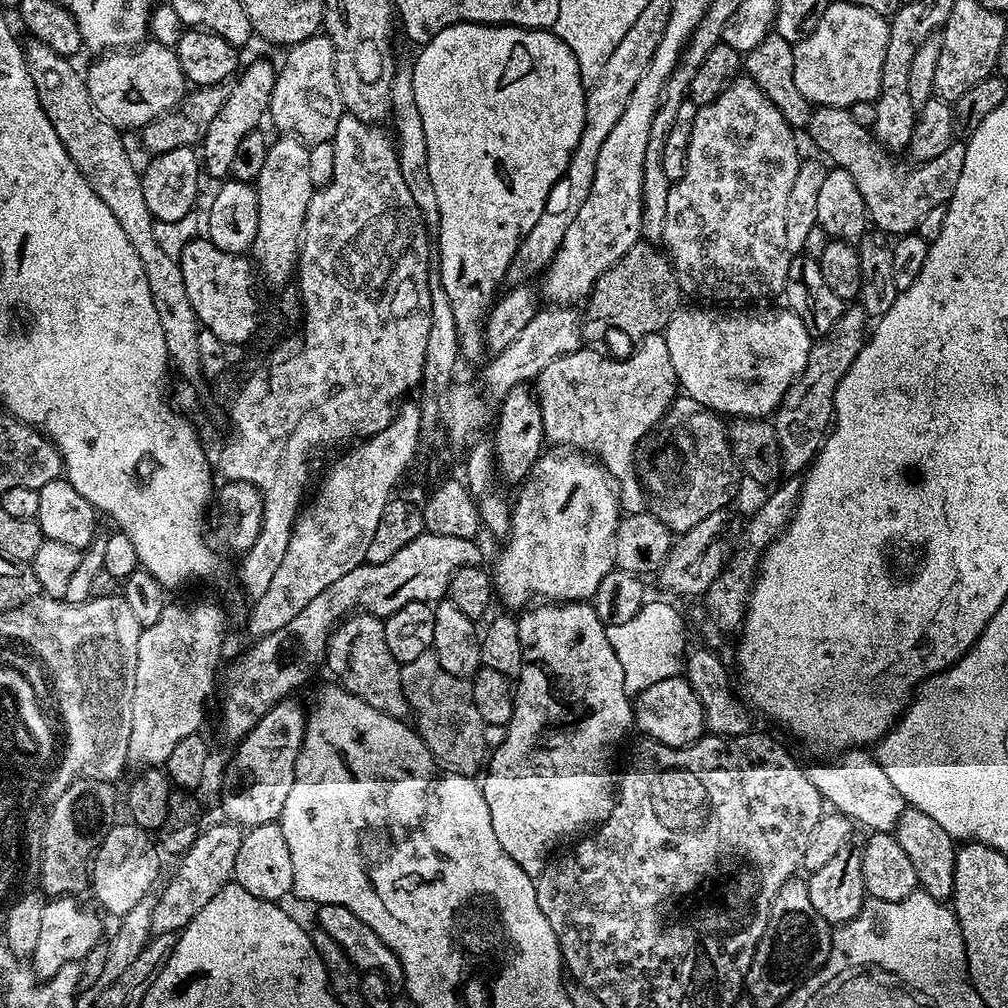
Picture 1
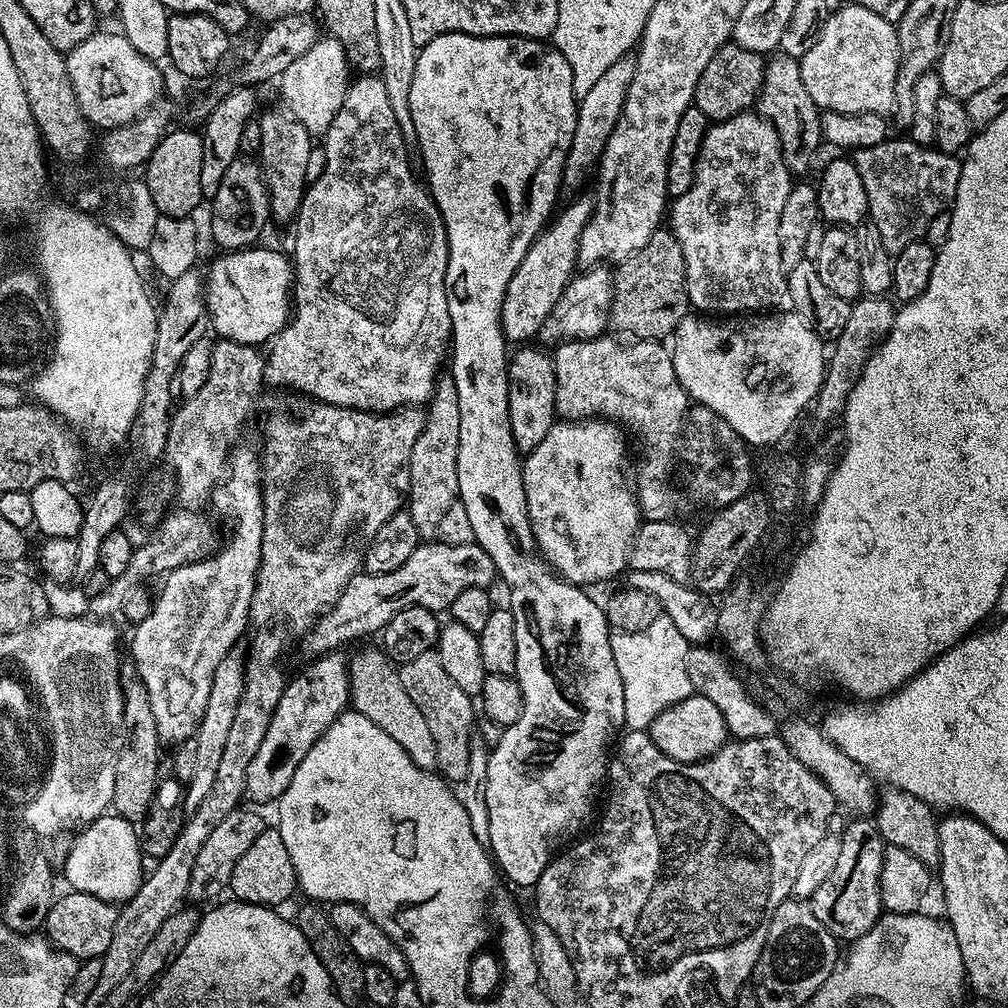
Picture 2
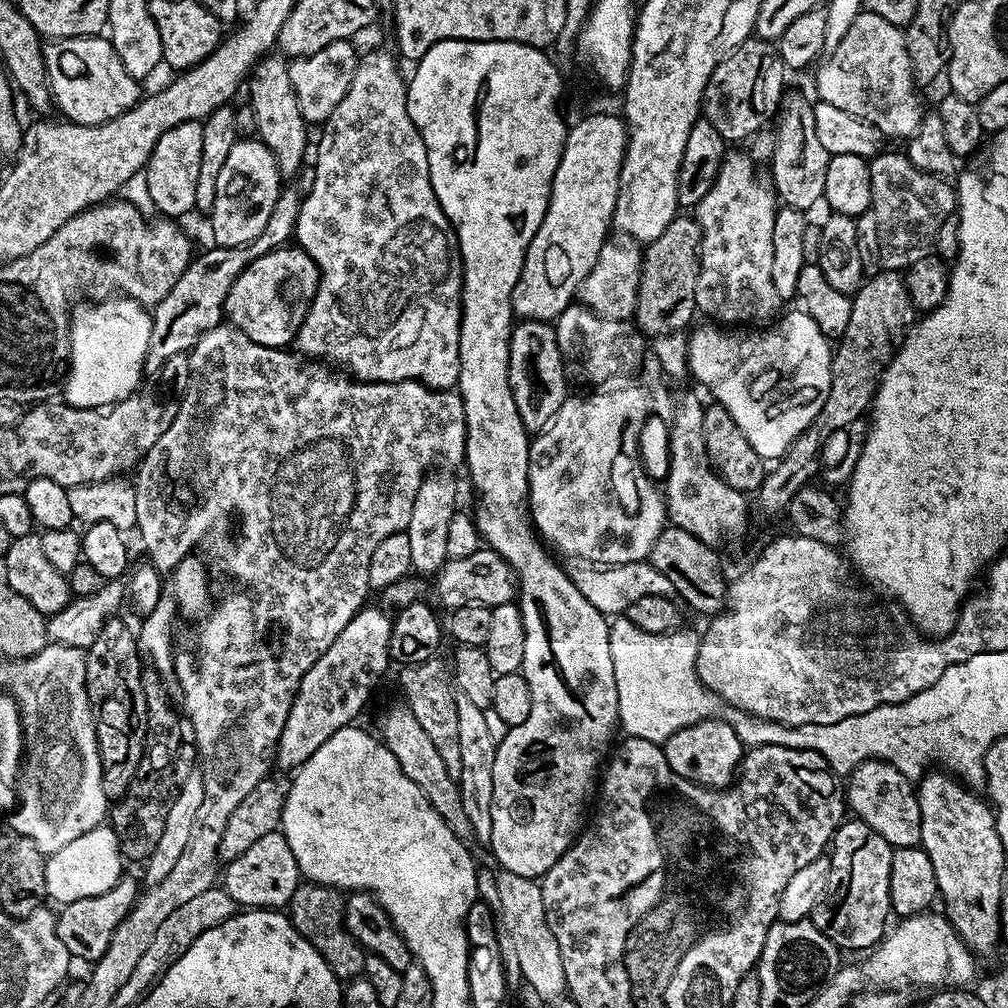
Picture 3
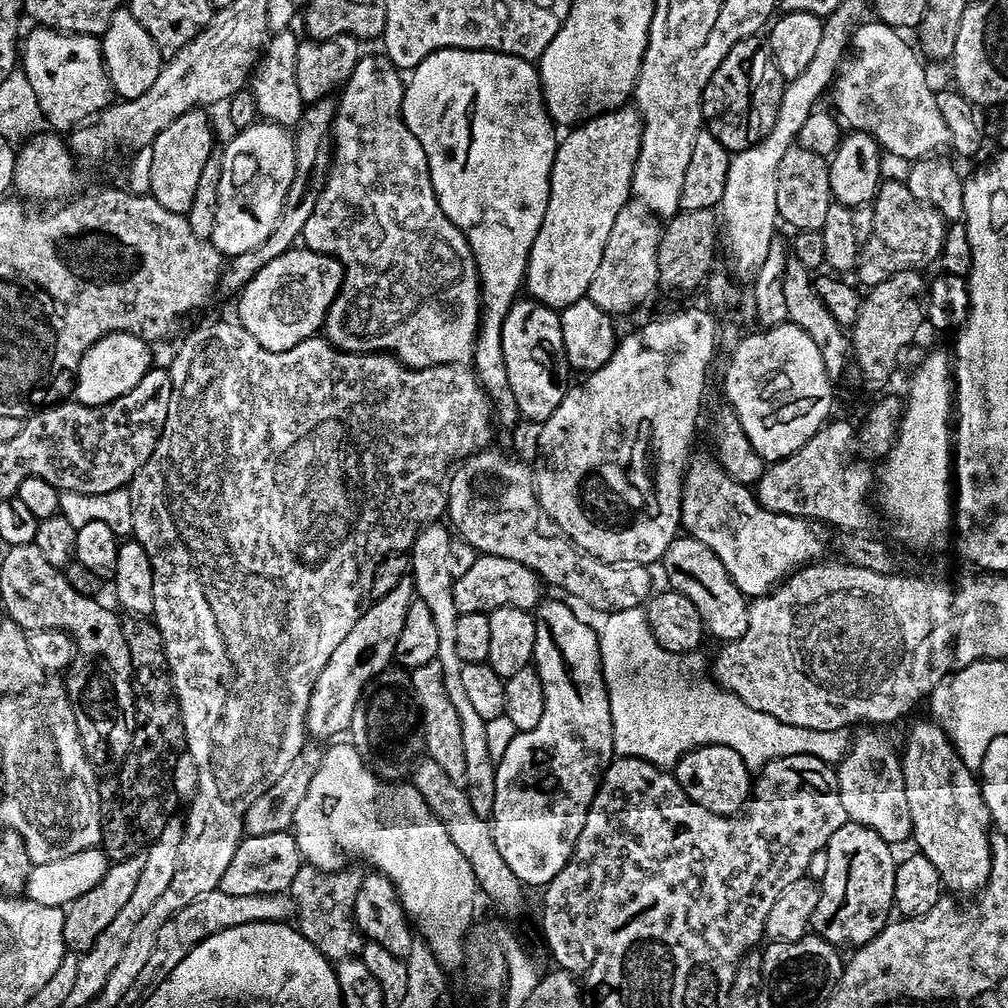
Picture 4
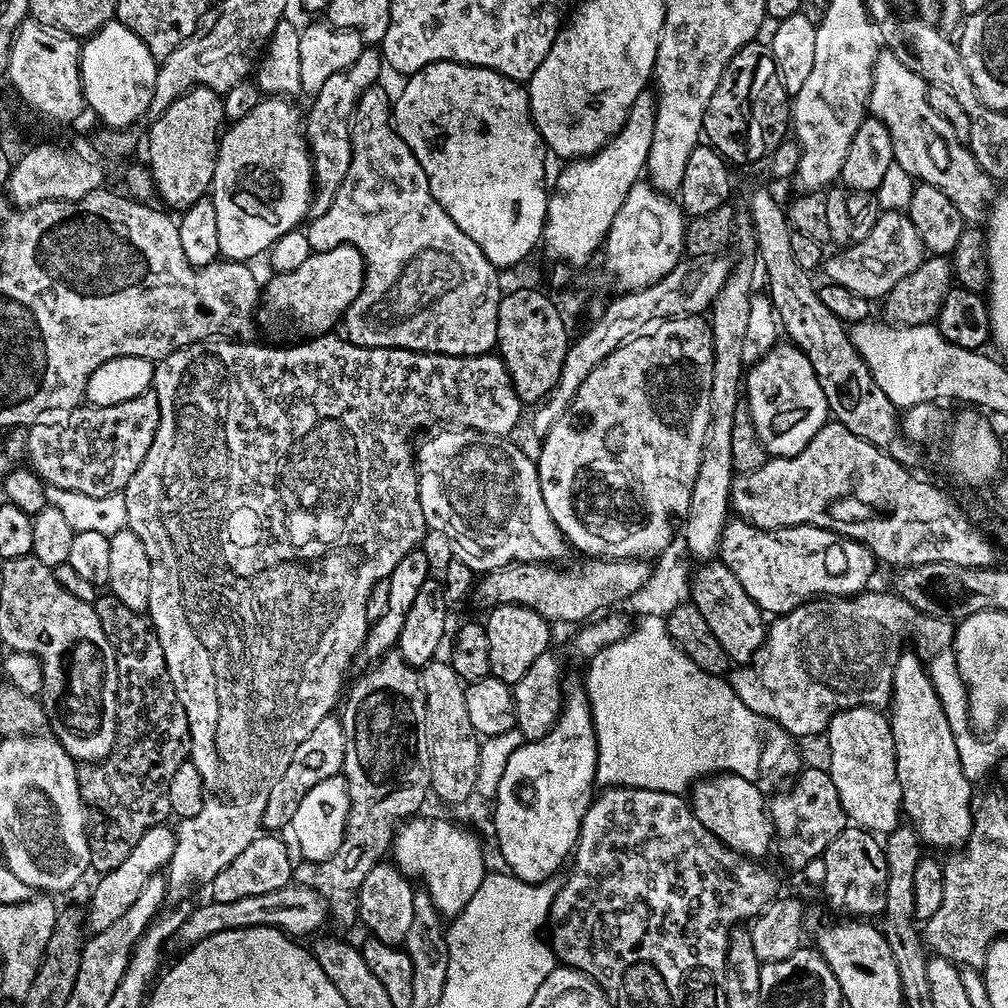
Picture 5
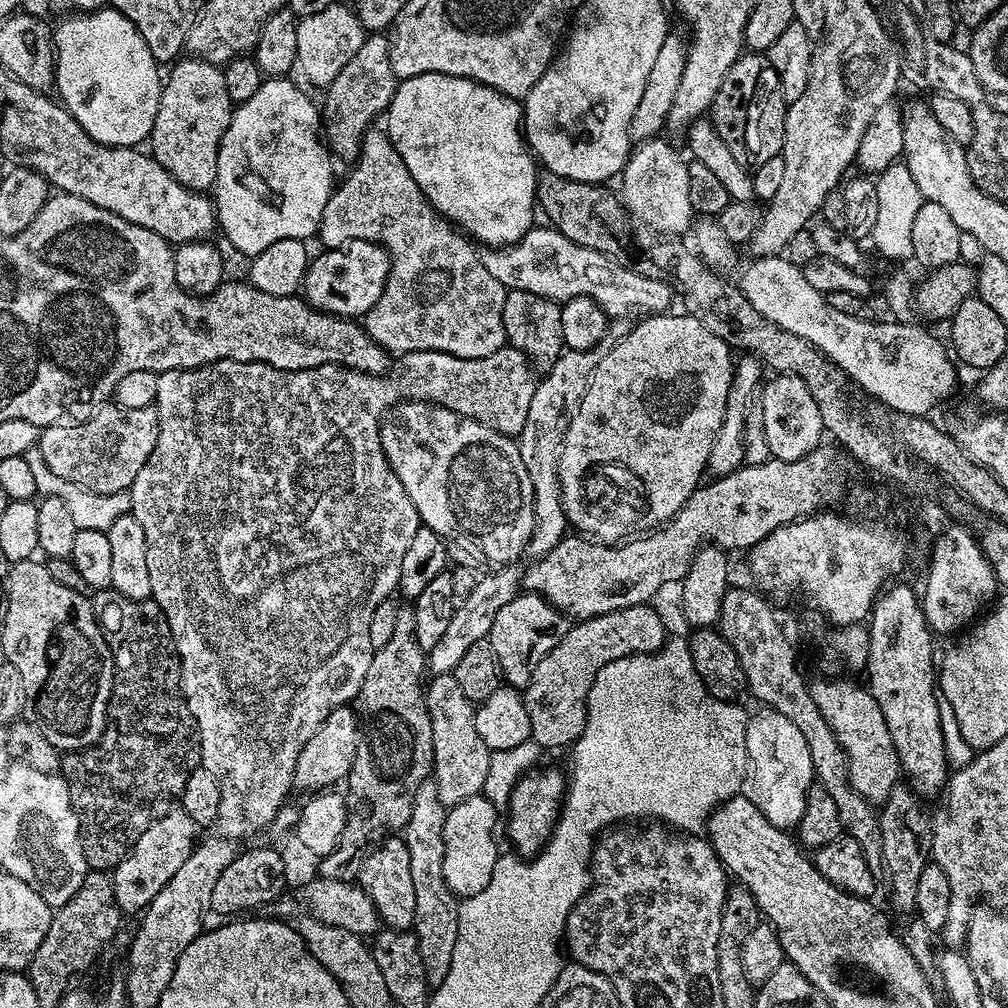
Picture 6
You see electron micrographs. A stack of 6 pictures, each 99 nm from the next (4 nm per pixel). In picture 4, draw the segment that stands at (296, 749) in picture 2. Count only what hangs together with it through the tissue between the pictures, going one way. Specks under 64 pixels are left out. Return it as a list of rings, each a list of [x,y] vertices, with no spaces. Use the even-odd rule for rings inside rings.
[[[405,578],[398,582],[398,586],[394,586],[394,590],[390,590],[390,594],[369,603],[361,611],[350,634],[346,634],[346,638],[342,638],[342,642],[335,648],[334,654],[330,654],[330,662],[326,662],[322,674],[318,674],[314,682],[306,710],[304,726],[313,741],[331,741],[333,738],[343,737],[340,735],[343,732],[345,735],[351,729],[358,698],[368,687],[368,683],[393,663],[394,646],[398,642],[399,632],[402,631],[402,622],[406,622],[406,610],[412,605],[413,599],[412,581]]]

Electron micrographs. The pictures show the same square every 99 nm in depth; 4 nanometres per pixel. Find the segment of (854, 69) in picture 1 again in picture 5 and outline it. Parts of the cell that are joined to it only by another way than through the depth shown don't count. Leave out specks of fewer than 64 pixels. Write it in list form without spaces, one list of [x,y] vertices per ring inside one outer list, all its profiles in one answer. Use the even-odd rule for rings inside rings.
[[[888,50],[881,51],[874,66],[868,112],[886,126],[892,139],[893,161],[900,164],[913,181],[938,186],[938,190],[958,206],[958,214],[962,214],[965,222],[983,221],[994,199],[994,181],[978,166],[967,143],[954,134],[954,126],[930,106],[925,77],[905,60],[899,60]]]

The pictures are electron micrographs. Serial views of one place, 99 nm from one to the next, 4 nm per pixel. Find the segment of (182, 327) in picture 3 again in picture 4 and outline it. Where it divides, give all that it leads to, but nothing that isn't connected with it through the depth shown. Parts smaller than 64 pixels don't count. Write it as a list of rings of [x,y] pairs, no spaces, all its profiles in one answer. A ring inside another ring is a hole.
[[[332,98],[316,100],[307,105],[304,113],[300,115],[300,121],[294,129],[294,178],[290,182],[290,190],[286,194],[286,202],[282,206],[282,214],[270,230],[270,238],[262,242],[262,246],[254,246],[254,250],[246,250],[246,254],[235,254],[223,265],[220,274],[219,291],[238,294],[278,254],[286,254],[292,248],[297,247],[298,241],[303,237],[307,219],[314,210],[318,198],[324,189],[324,177],[328,167],[332,164],[332,123],[336,117],[337,101]]]

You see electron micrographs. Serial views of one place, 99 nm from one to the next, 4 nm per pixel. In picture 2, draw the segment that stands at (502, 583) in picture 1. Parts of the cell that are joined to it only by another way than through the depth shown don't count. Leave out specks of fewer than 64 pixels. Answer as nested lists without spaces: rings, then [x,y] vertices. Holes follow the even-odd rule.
[[[589,418],[579,422],[557,422],[553,424],[550,434],[546,434],[536,449],[527,453],[522,460],[528,527],[532,529],[536,546],[540,549],[540,555],[559,575],[577,586],[612,580],[620,571],[623,573],[628,568],[632,537],[642,523],[640,505],[620,469],[620,463],[624,460],[623,435],[625,433],[610,420]]]

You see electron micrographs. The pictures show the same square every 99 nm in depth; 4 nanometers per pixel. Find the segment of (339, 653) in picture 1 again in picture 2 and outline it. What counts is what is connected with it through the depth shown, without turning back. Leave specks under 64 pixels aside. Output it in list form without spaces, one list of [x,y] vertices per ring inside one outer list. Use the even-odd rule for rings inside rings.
[[[379,647],[364,648],[361,652],[350,656],[348,660],[348,690],[351,707],[355,711],[366,714],[366,718],[370,718],[370,722],[374,722],[374,726],[382,726],[382,730],[386,730],[386,734],[390,734],[390,738],[394,738],[394,742],[398,742],[402,746],[402,750],[406,750],[406,754],[410,754],[410,758],[418,767],[429,770],[436,768],[436,751],[434,750],[434,738],[430,735],[430,726],[427,724],[422,710],[418,710],[418,706],[414,706],[414,701],[410,699],[410,694],[406,694],[406,686],[402,686],[402,678],[397,665],[388,659],[388,655],[384,651]]]

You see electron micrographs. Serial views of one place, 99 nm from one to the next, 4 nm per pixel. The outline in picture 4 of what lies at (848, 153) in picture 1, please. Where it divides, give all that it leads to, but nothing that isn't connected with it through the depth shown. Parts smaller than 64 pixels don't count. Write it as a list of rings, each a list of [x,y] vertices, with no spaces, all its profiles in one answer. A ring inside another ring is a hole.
[[[884,180],[870,207],[874,214],[874,230],[870,230],[870,238],[863,241],[854,269],[854,276],[864,286],[882,282],[902,270],[924,270],[927,264],[935,265],[939,261],[946,221],[933,208],[918,202],[918,198],[910,194],[907,183]]]

